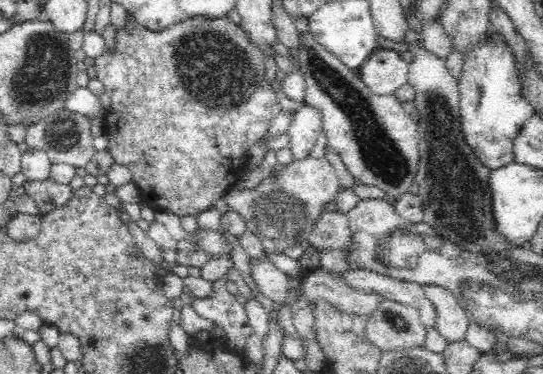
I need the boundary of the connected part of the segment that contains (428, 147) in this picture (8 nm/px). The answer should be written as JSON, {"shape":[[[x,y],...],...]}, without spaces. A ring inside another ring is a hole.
{"shape":[[[416,46],[412,52],[415,58],[408,64],[408,86],[415,90],[414,102],[421,115],[418,123],[420,160],[414,183],[418,185],[418,196],[424,207],[424,222],[440,237],[466,251],[499,253],[516,248],[495,230],[489,190],[491,171],[475,158],[473,150],[463,140],[457,81],[449,75],[445,62],[429,50],[419,50]]]}

